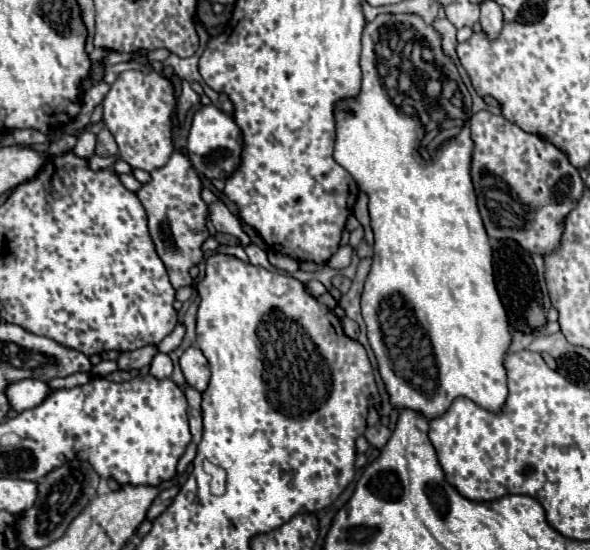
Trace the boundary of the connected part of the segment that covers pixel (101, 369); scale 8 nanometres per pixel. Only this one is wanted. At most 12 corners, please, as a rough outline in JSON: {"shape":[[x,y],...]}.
{"shape":[[101,361],[93,367],[93,377],[107,377],[117,369],[115,361]]}

